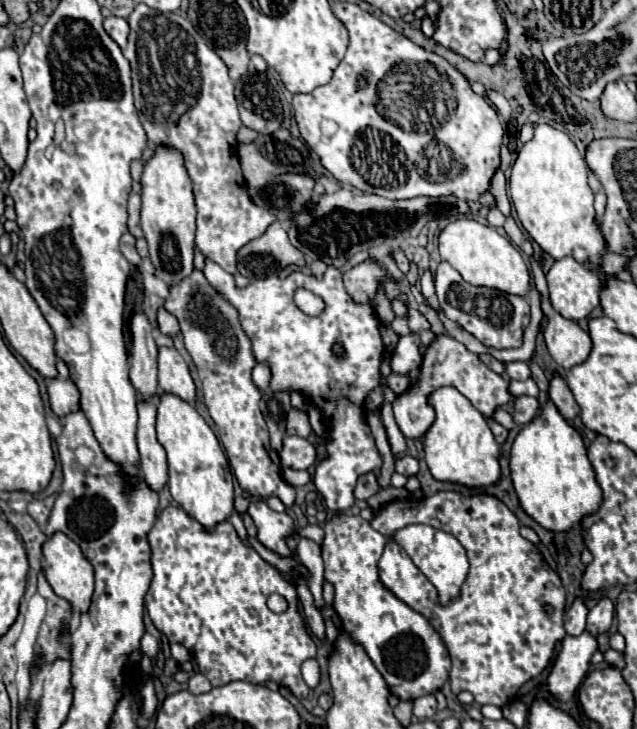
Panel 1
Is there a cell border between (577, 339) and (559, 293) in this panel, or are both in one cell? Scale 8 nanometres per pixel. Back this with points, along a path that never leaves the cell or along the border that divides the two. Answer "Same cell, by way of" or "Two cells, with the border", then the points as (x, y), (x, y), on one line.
Two cells, with the border (546, 275), (549, 290), (549, 299), (552, 303), (552, 306), (564, 318), (569, 318), (570, 320), (579, 321), (581, 323)

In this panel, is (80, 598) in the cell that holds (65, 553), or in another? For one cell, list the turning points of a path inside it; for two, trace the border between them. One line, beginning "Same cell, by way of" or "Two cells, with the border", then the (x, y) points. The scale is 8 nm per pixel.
Same cell, by way of (69, 576)

